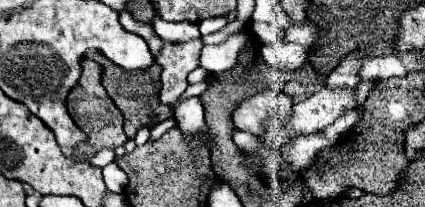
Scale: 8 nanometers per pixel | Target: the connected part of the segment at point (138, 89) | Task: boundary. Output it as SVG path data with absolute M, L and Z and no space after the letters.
M89 51L89 55L85 55L87 59L93 59L97 63L101 63L103 67L103 83L105 89L109 91L111 99L117 103L119 111L125 117L125 133L129 139L135 139L137 131L141 127L155 127L157 123L165 121L165 119L173 119L173 107L171 105L163 105L159 101L159 91L161 91L161 67L157 63L153 63L147 69L141 71L127 71L119 65L115 65L113 61L109 61L101 51Z

